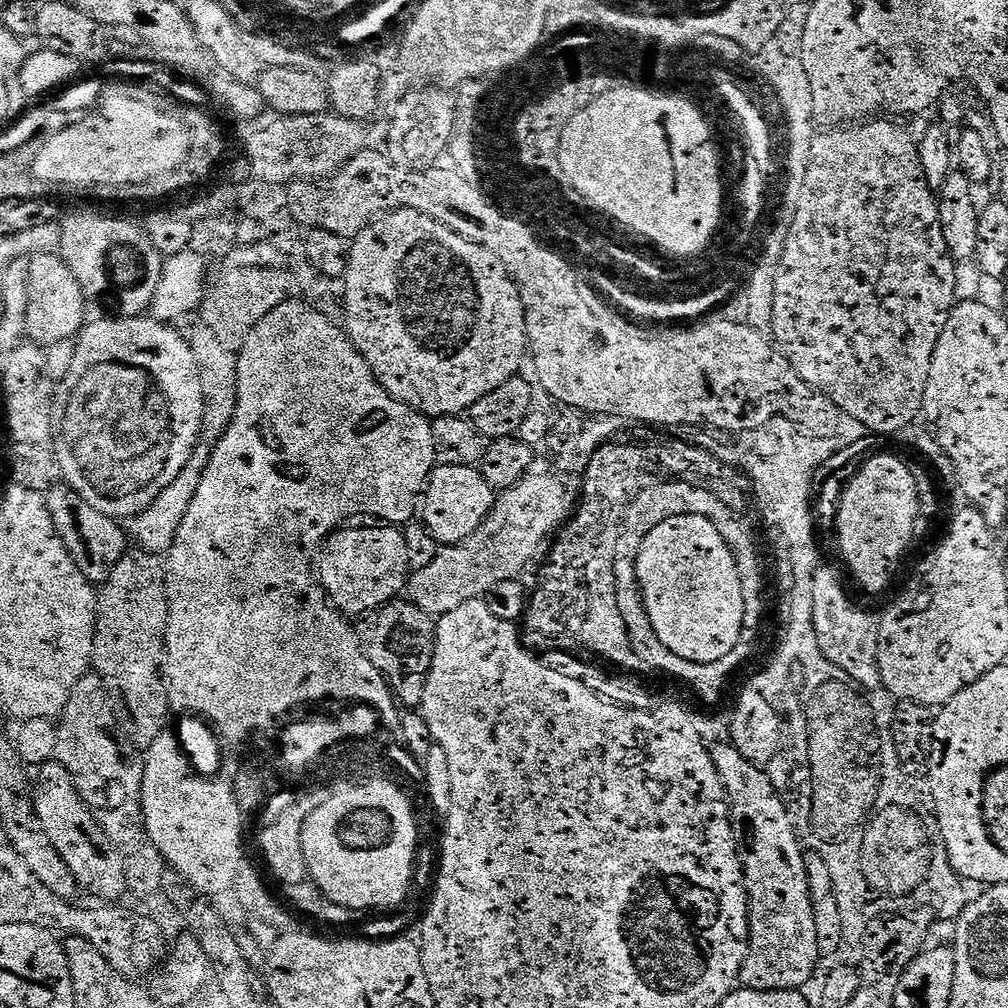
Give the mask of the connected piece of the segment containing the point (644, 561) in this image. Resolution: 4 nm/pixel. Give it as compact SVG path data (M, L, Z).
M676 516L662 522L656 529L643 540L640 554L636 557L636 574L640 584L641 598L649 614L649 620L653 624L654 632L662 640L667 649L678 654L679 658L688 659L692 663L719 665L719 660L727 661L732 652L738 646L740 635L744 629L744 587L742 578L738 574L736 565L736 553L729 548L722 534L716 529L716 524L705 516Z

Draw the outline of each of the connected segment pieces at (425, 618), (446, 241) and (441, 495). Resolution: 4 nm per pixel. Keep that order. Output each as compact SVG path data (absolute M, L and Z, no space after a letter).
M407 602L385 604L383 608L363 617L358 624L362 650L370 662L388 680L389 685L423 681L432 669L436 645L436 620L418 606Z
M398 209L375 219L368 228L365 228L355 240L351 241L348 252L348 273L343 273L342 279L346 282L348 296L345 308L351 312L346 319L346 326L351 330L352 336L356 336L356 346L364 348L362 358L372 360L371 368L380 372L380 380L396 392L396 400L401 400L407 408L413 408L421 416L437 418L441 416L463 417L465 413L486 394L498 390L498 386L513 379L520 368L520 363L526 360L528 348L528 326L524 321L524 303L512 275L506 270L506 266L490 250L462 238L462 234L454 234L442 222L430 218L427 212L414 209Z
M440 464L433 468L432 475L426 485L426 495L422 500L422 517L432 537L444 546L463 544L470 536L475 536L481 531L482 522L487 520L492 513L494 503L494 489L486 482L486 478L480 475L475 467L450 466Z

